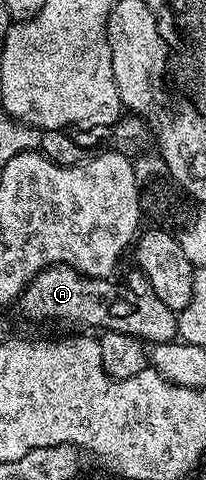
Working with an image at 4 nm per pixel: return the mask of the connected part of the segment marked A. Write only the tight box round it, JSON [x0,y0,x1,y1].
[18,264,177,345]

